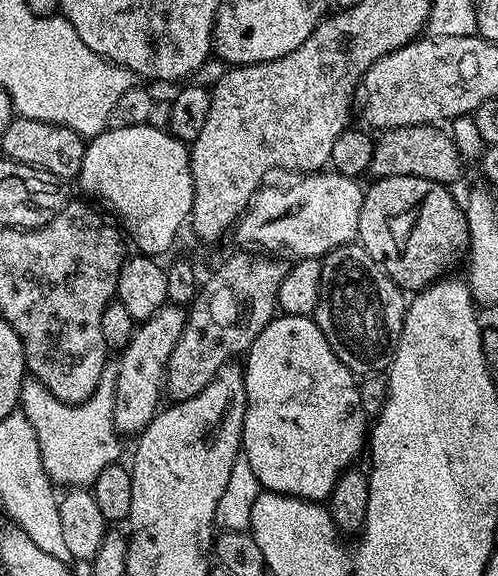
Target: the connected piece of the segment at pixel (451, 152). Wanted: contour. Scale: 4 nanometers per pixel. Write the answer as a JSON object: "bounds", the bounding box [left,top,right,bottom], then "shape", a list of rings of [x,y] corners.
{"bounds":[370,125,461,184],"shape":[[[439,125],[403,126],[385,130],[375,139],[375,144],[374,156],[370,160],[370,174],[373,179],[418,176],[426,180],[452,184],[460,174],[461,152],[456,147],[451,133]]]}

